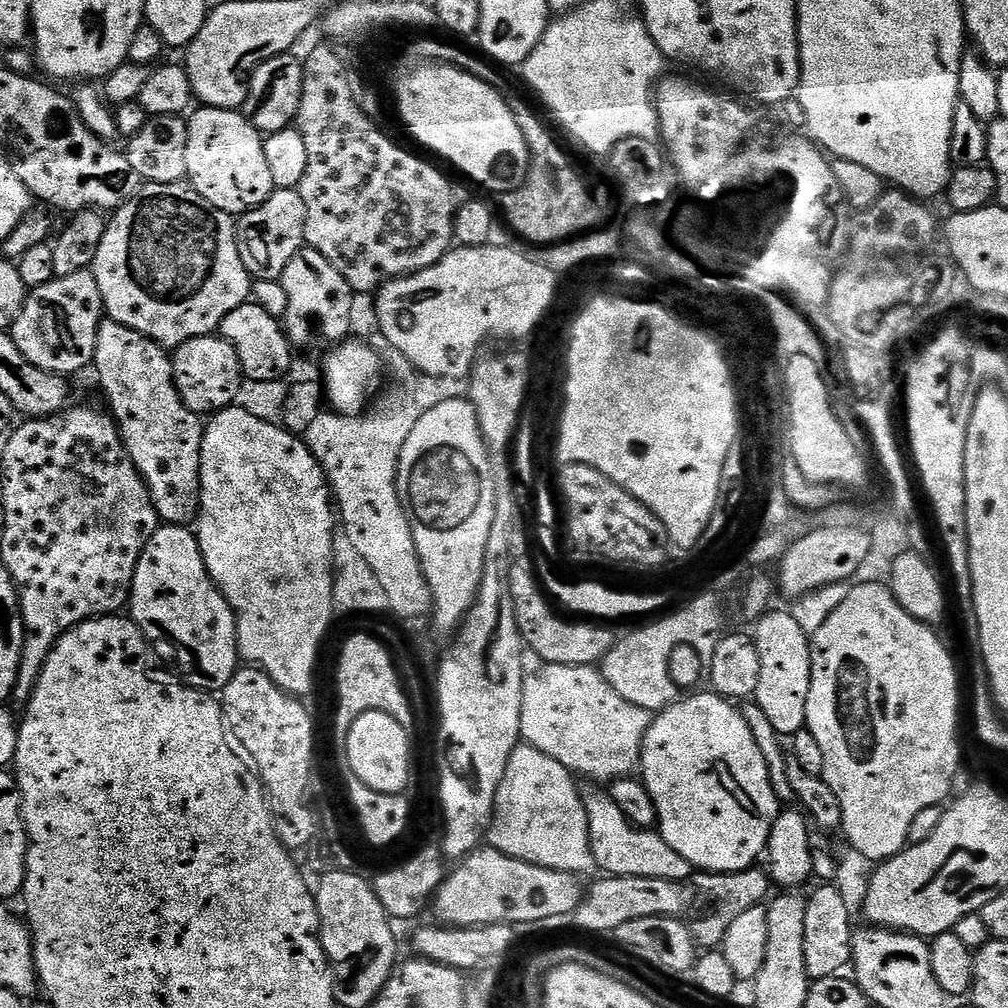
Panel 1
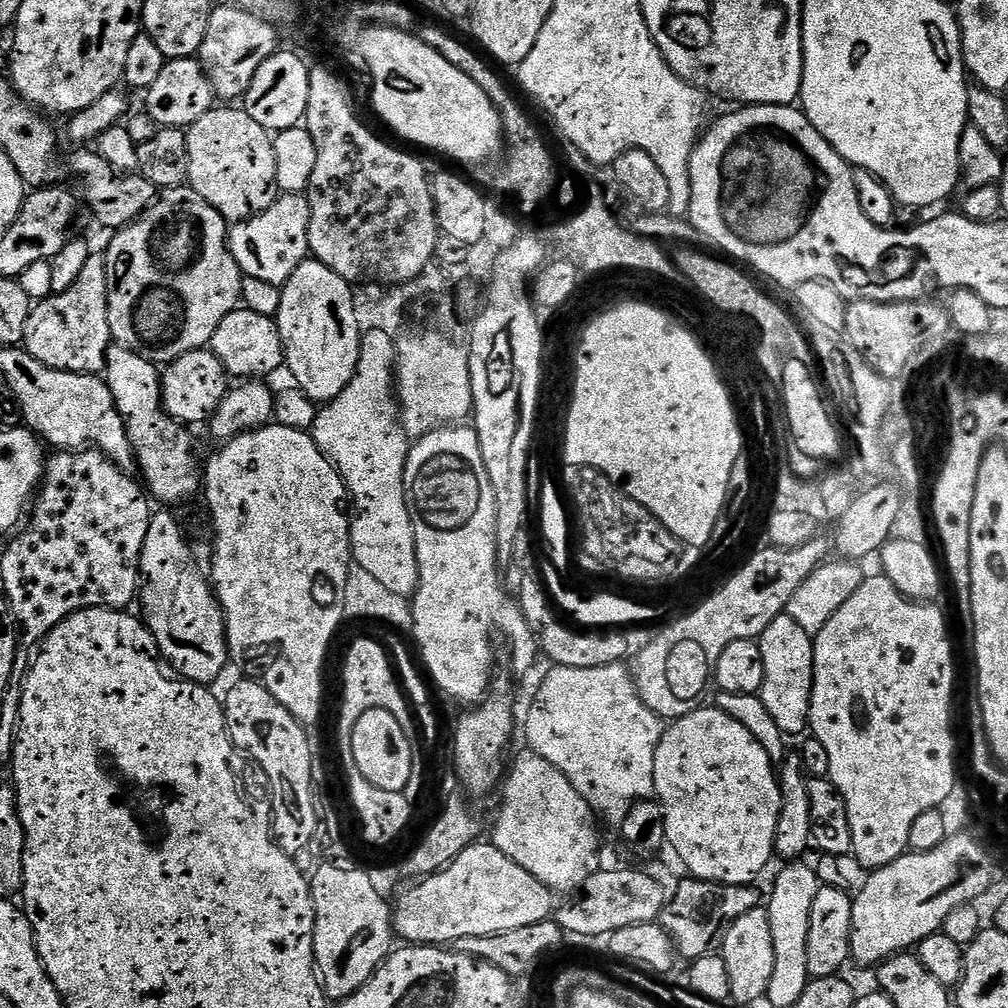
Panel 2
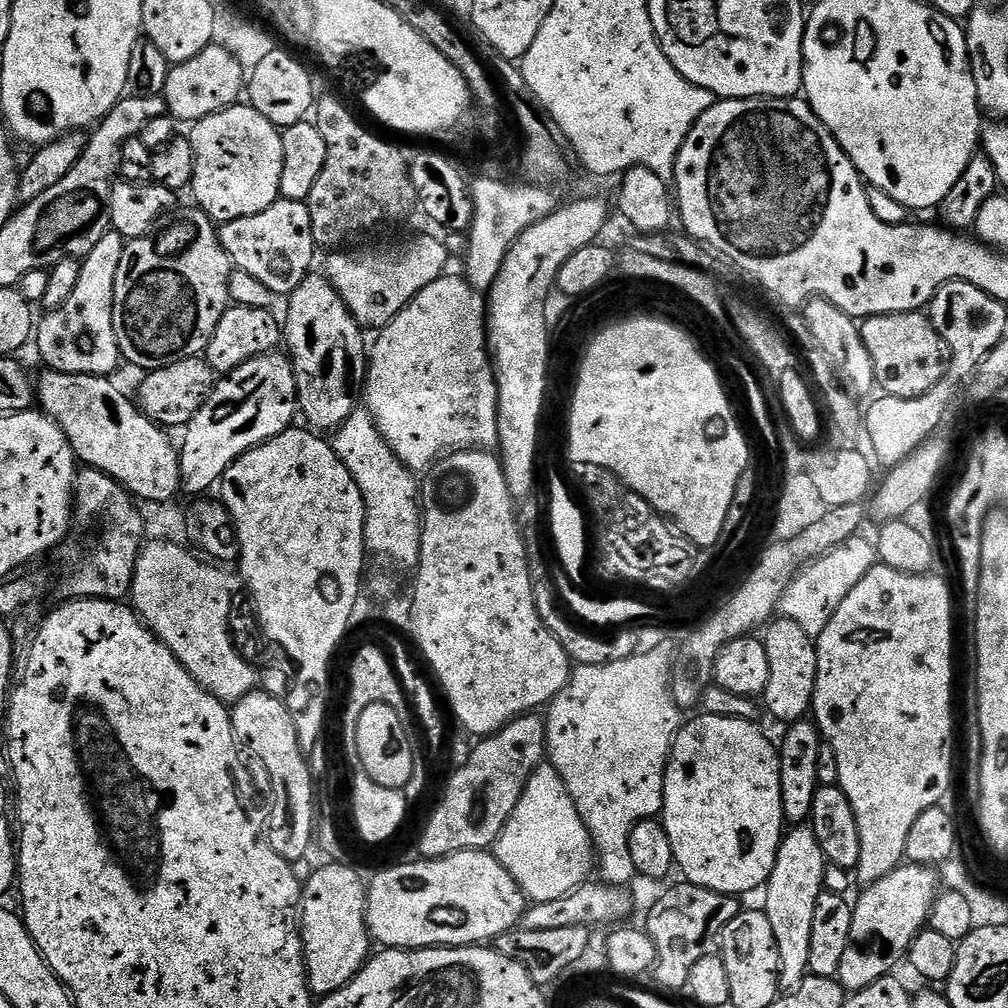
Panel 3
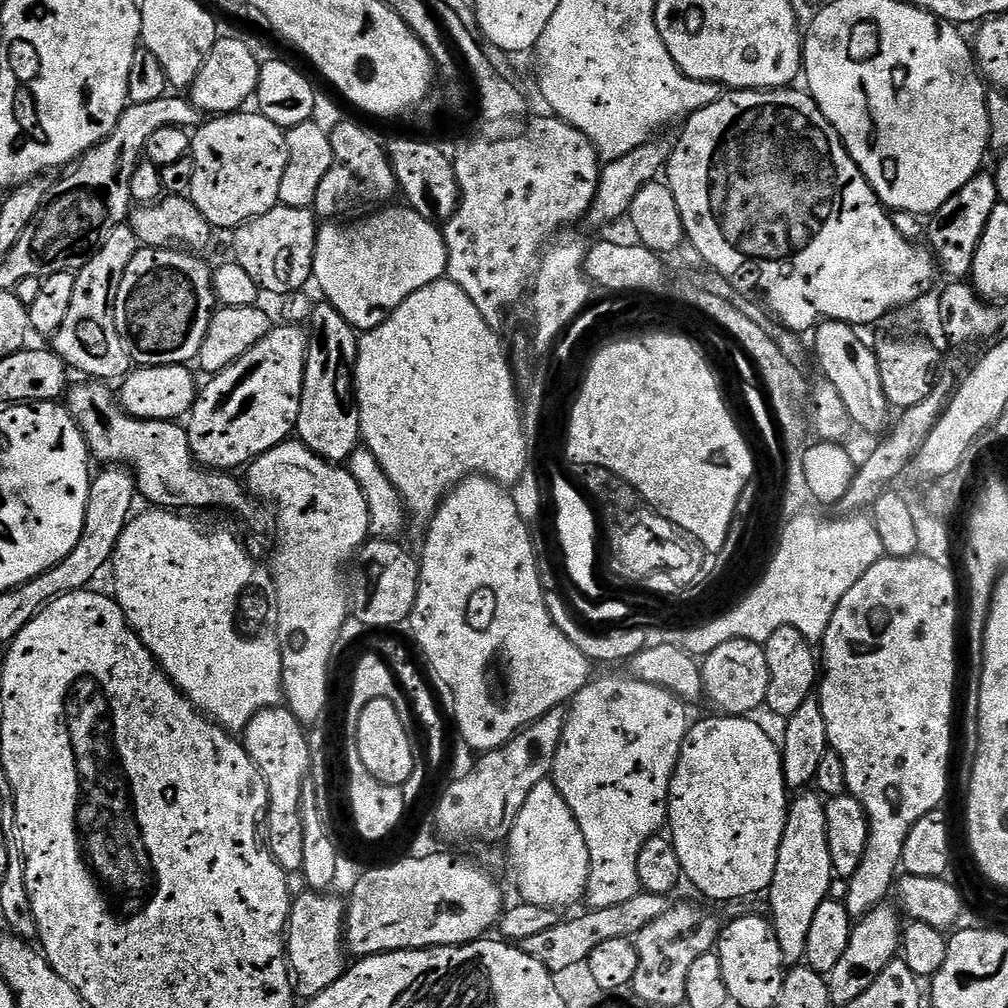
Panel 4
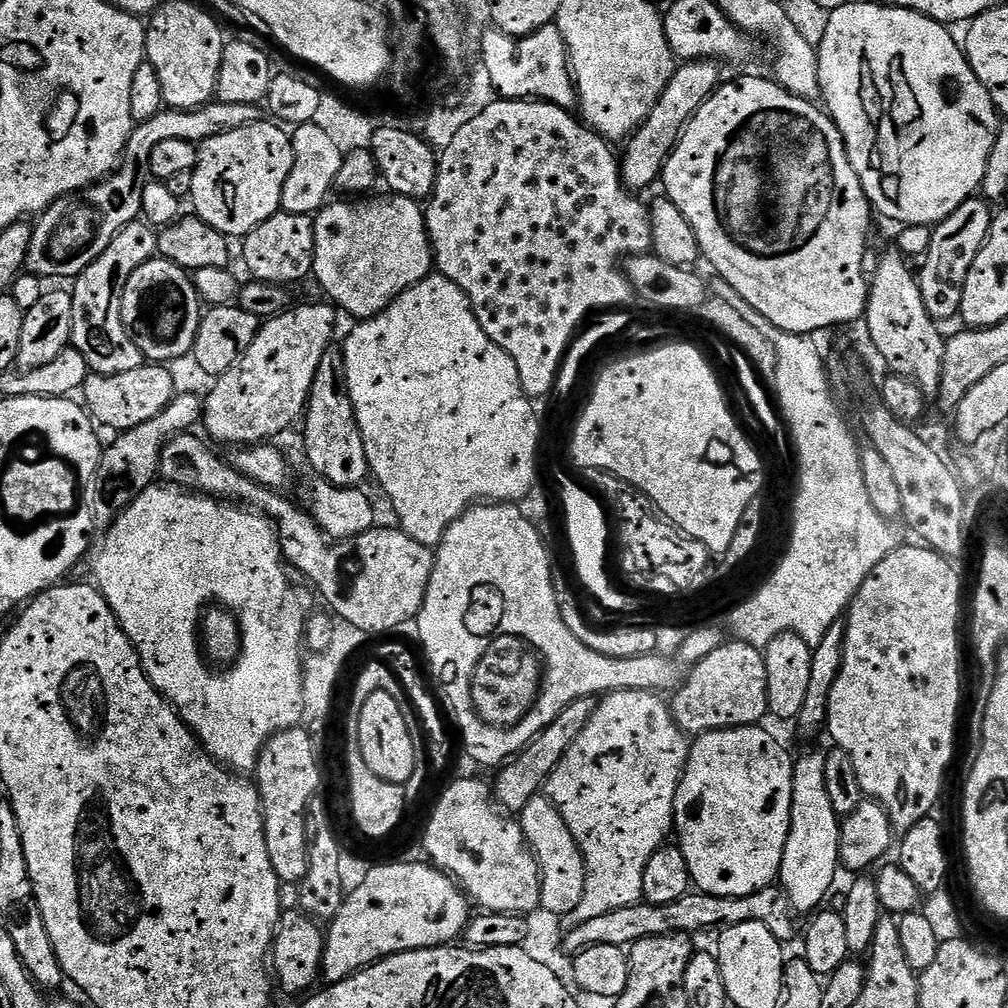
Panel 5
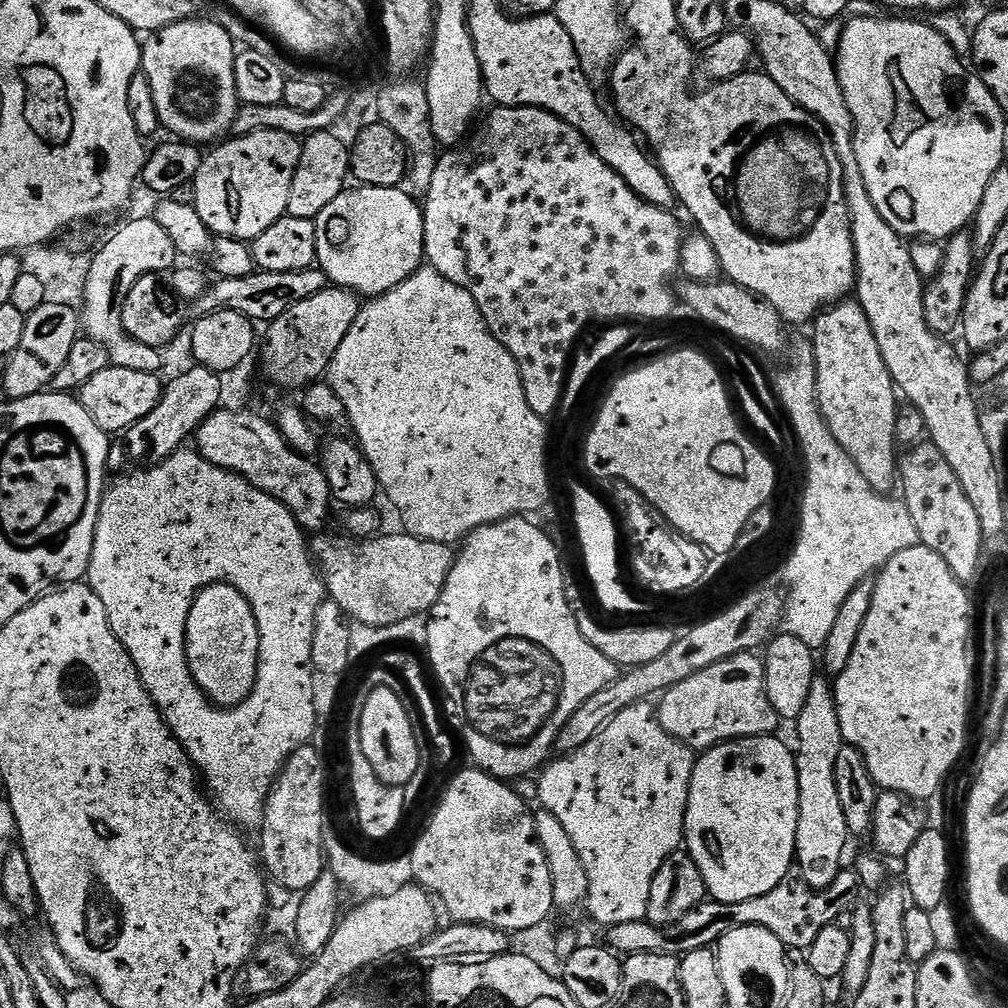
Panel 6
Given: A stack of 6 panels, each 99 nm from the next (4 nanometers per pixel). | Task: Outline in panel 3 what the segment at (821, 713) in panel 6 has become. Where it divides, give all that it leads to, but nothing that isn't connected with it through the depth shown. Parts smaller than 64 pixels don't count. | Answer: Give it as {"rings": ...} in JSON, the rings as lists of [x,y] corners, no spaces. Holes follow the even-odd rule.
{"rings":[[[810,826],[789,827],[780,841],[774,870],[762,892],[762,910],[770,918],[774,942],[778,942],[781,989],[797,988],[809,975],[810,930],[814,926],[814,906],[818,906],[820,893],[826,888],[824,868],[824,851],[822,846],[818,846],[814,830]]]}

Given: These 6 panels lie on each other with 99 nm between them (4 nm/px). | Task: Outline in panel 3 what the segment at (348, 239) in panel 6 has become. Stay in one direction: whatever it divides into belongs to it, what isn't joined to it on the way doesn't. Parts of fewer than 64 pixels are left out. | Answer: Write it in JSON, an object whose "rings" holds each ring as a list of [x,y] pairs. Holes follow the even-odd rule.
{"rings":[[[416,236],[397,248],[380,248],[377,252],[360,252],[355,256],[348,250],[336,250],[328,260],[326,275],[334,290],[352,311],[361,329],[379,330],[386,327],[411,300],[430,282],[445,275],[448,248],[432,236]]]}

